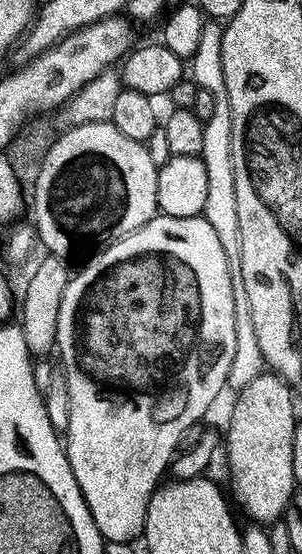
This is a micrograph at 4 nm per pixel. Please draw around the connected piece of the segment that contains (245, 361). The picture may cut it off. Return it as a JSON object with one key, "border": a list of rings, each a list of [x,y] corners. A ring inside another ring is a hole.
{"border":[[[206,23],[199,50],[191,57],[191,79],[203,90],[204,95],[213,99],[213,113],[204,121],[203,150],[201,161],[207,166],[207,206],[204,217],[211,222],[211,230],[219,234],[219,246],[227,254],[227,270],[231,274],[231,290],[235,298],[235,358],[231,358],[228,387],[240,390],[251,386],[255,378],[266,375],[267,365],[263,350],[259,348],[259,337],[255,332],[255,318],[251,316],[251,302],[247,299],[247,286],[243,282],[241,265],[241,239],[239,238],[239,209],[235,206],[235,170],[231,158],[231,102],[227,98],[227,82],[223,78],[223,58],[220,23]]]}

